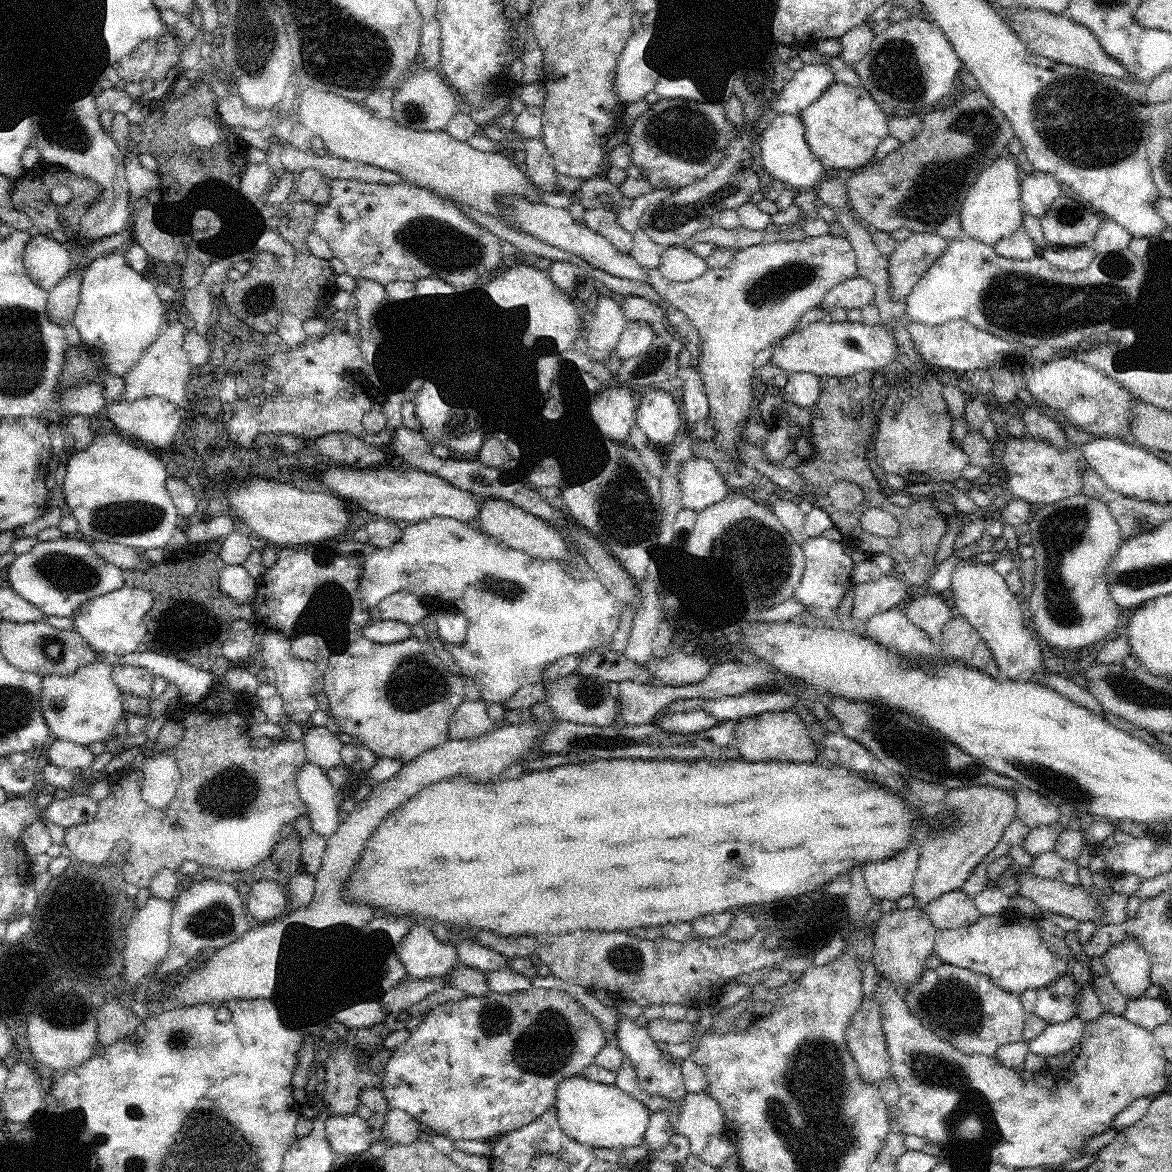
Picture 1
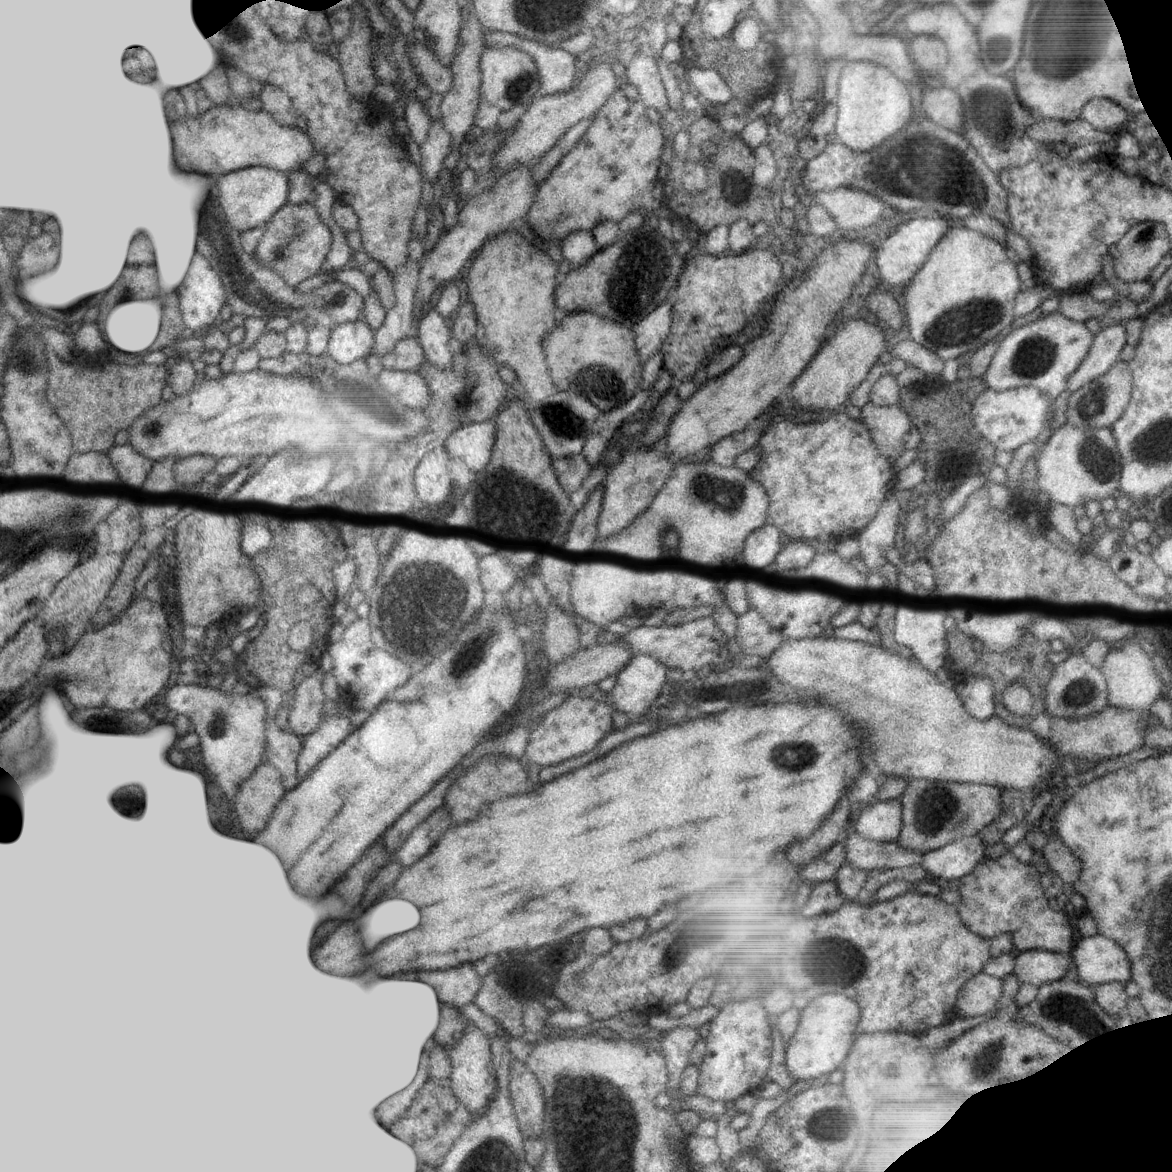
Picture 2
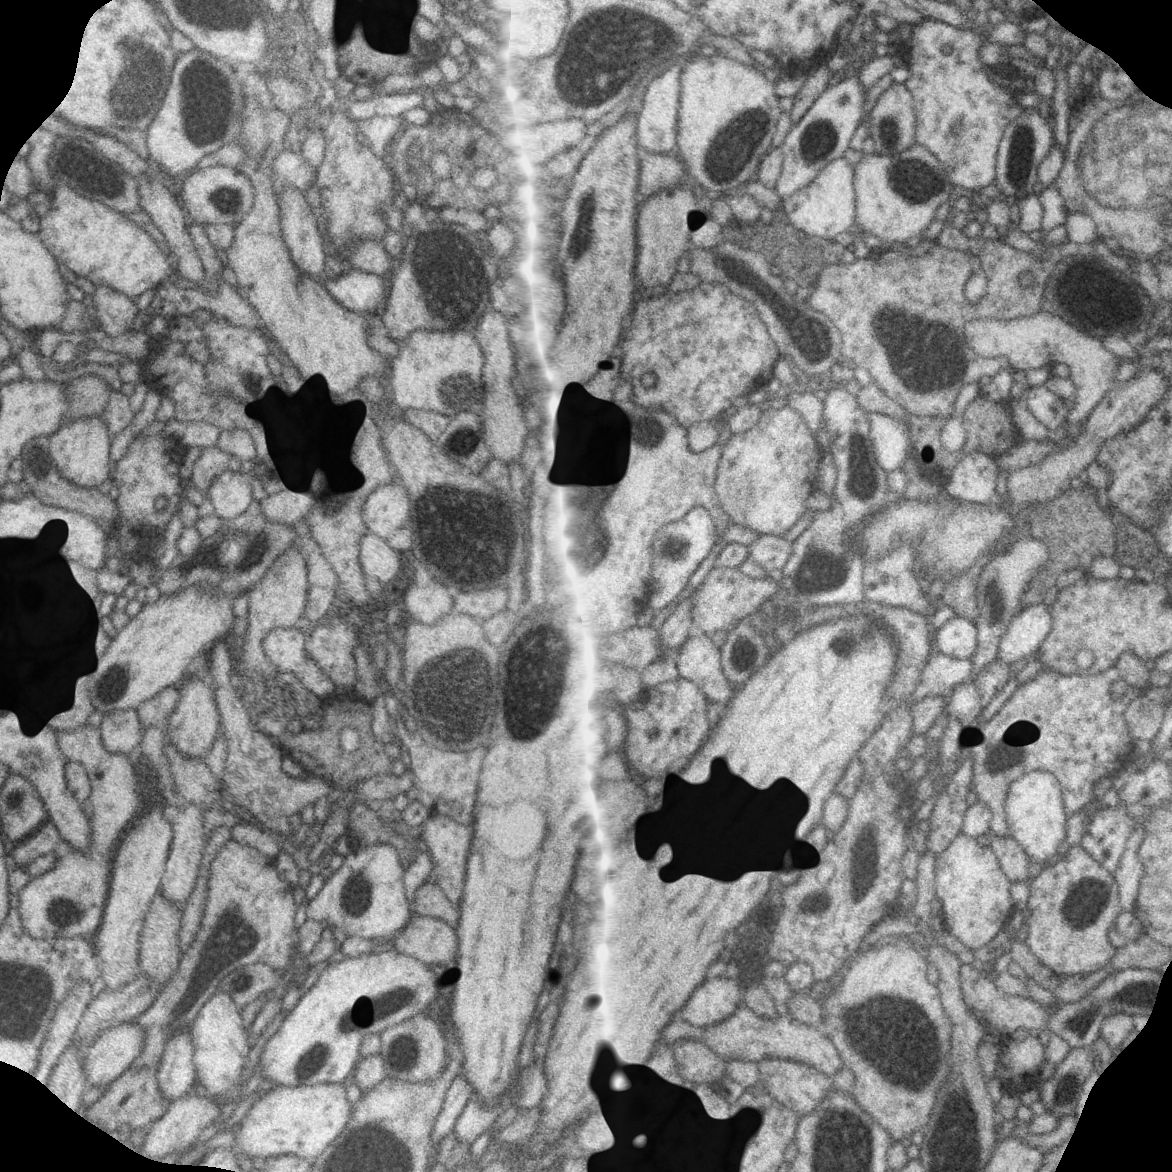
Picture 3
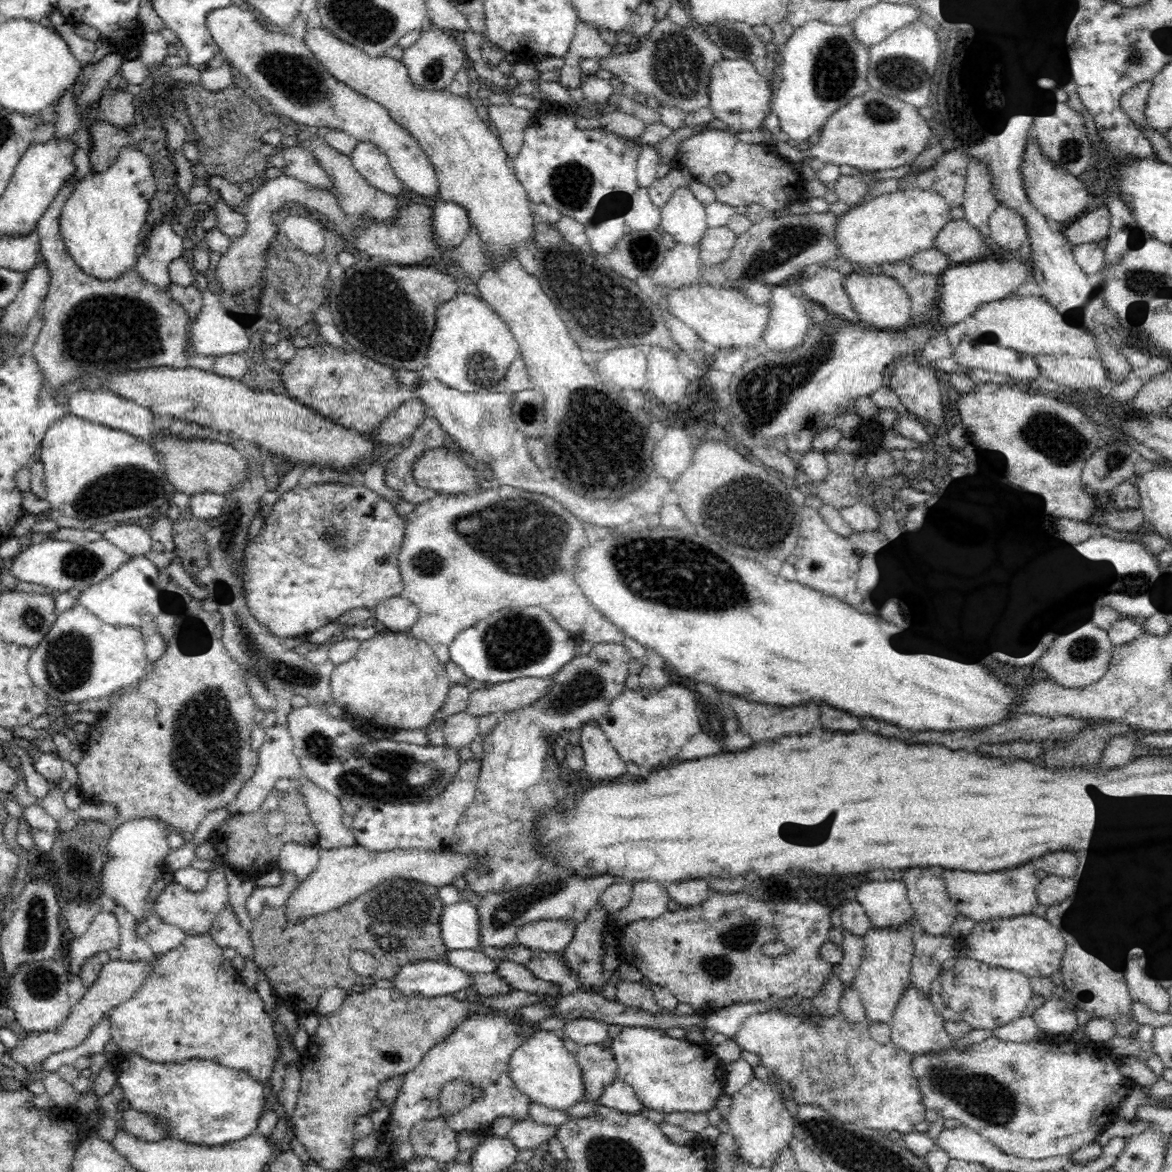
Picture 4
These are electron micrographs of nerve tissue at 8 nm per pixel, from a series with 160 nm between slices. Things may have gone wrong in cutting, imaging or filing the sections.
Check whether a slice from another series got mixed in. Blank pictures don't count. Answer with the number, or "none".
none

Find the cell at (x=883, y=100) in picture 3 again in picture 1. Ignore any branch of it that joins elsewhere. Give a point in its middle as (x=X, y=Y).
(x=38, y=648)

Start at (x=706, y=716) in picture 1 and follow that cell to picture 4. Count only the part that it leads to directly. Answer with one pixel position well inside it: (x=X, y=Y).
(x=645, y=725)

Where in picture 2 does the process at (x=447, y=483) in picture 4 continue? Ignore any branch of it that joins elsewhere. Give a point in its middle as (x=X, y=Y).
(x=632, y=485)

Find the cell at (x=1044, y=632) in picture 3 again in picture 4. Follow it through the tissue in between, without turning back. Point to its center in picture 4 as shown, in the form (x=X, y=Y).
(x=420, y=979)

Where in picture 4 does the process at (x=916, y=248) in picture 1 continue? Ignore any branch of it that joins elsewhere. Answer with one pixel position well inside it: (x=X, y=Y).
(x=959, y=241)

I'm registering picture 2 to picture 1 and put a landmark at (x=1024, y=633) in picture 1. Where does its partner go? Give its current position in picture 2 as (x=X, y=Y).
(x=216, y=816)

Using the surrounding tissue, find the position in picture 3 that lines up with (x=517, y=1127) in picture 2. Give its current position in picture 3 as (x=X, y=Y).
(x=837, y=1080)

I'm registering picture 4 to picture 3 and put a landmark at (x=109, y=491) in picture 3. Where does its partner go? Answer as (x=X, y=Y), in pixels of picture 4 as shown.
(x=739, y=127)

